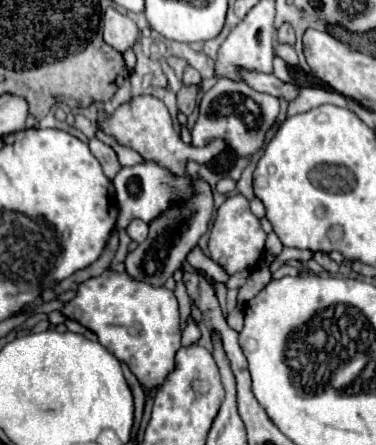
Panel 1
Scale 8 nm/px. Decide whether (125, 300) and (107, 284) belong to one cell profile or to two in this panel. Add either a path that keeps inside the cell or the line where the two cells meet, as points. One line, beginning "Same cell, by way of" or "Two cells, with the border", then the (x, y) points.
Same cell, by way of (112, 300)

